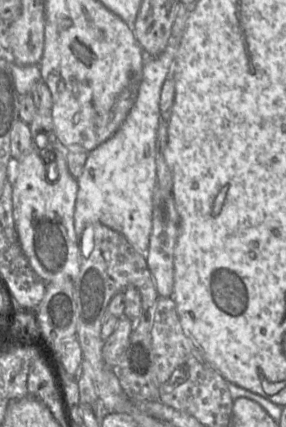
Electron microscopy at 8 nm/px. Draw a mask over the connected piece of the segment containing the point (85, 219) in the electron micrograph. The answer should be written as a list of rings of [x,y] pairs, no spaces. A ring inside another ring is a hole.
[[[147,57],[134,105],[117,131],[103,143],[87,152],[86,162],[77,179],[78,191],[74,208],[75,235],[82,239],[88,225],[101,224],[121,233],[139,252],[147,252],[152,230],[153,194],[157,180],[156,144],[159,127],[159,99],[162,86],[170,76],[170,59]]]

